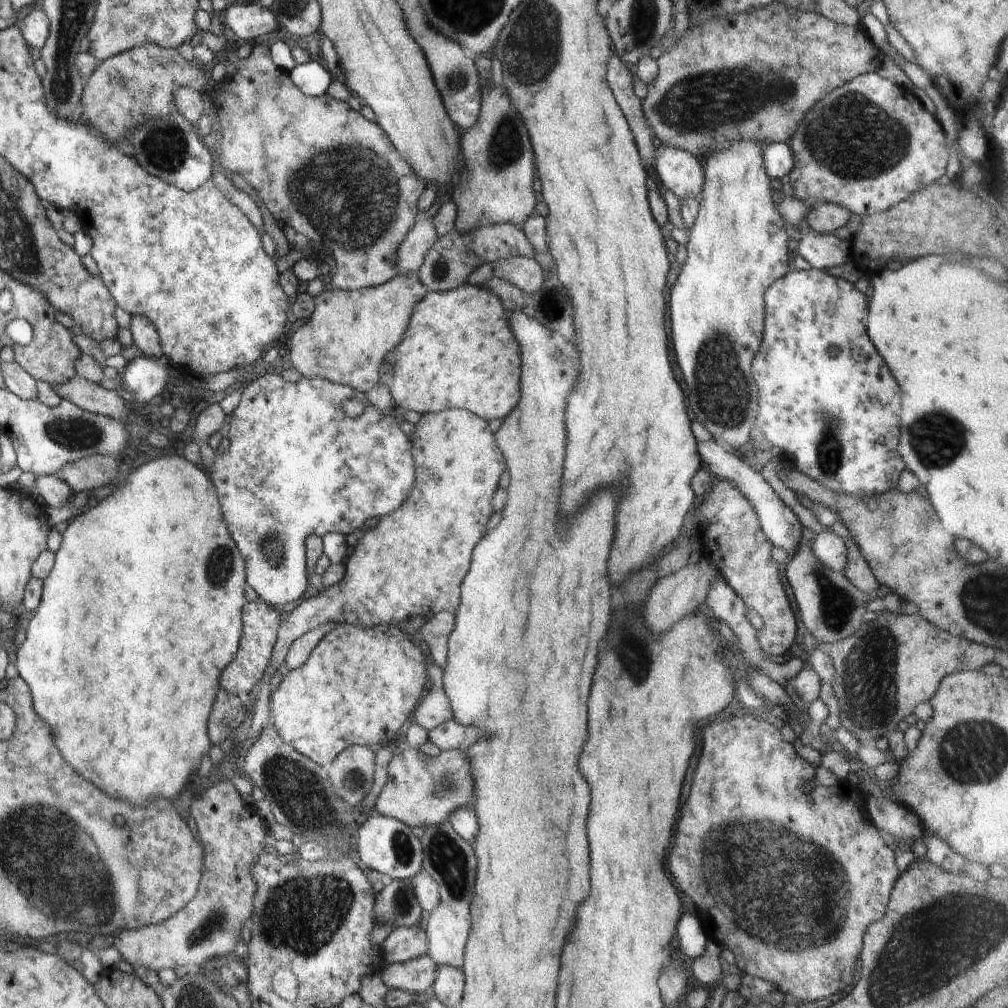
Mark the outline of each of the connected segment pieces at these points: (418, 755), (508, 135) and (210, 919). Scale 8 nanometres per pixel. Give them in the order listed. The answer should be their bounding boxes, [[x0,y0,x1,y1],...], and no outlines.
[[374,748,474,832],[452,80,536,234],[113,782,268,984]]

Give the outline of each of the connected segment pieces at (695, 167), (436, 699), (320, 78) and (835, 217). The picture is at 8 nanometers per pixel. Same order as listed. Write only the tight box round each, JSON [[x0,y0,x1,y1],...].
[[654,142,704,200],[411,662,453,731],[288,60,334,97],[806,202,851,234]]

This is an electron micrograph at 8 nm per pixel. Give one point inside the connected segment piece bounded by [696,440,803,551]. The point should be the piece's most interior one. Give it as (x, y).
(781, 526)

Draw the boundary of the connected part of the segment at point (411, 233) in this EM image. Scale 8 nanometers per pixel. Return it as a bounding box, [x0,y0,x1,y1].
[396,212,437,274]

